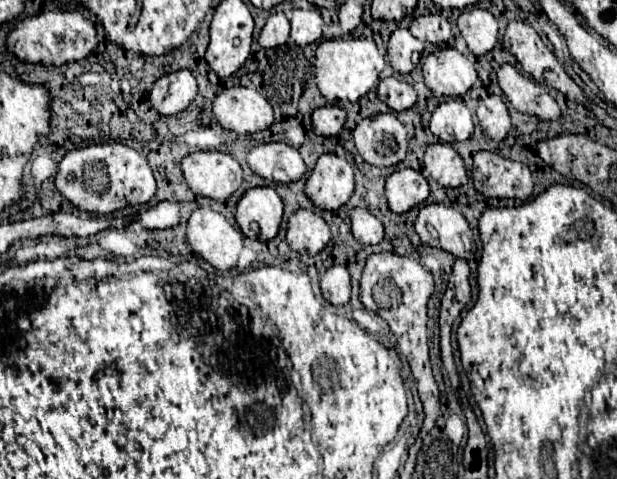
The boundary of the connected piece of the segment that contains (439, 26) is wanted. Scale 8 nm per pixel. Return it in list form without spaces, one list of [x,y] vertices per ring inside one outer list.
[[[419,16],[413,20],[409,26],[411,34],[421,40],[421,42],[431,42],[431,44],[445,44],[451,38],[451,24],[443,16]]]

